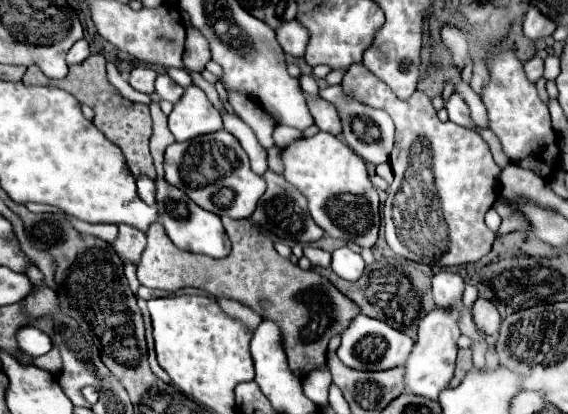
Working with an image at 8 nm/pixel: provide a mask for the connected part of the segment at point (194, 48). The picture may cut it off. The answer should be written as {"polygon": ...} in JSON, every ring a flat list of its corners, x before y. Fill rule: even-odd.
{"polygon":[[194,27,188,29,182,61,188,71,196,71,196,73,202,73,206,63,210,61,210,47,206,45,206,39,202,39,202,33,198,33]]}

